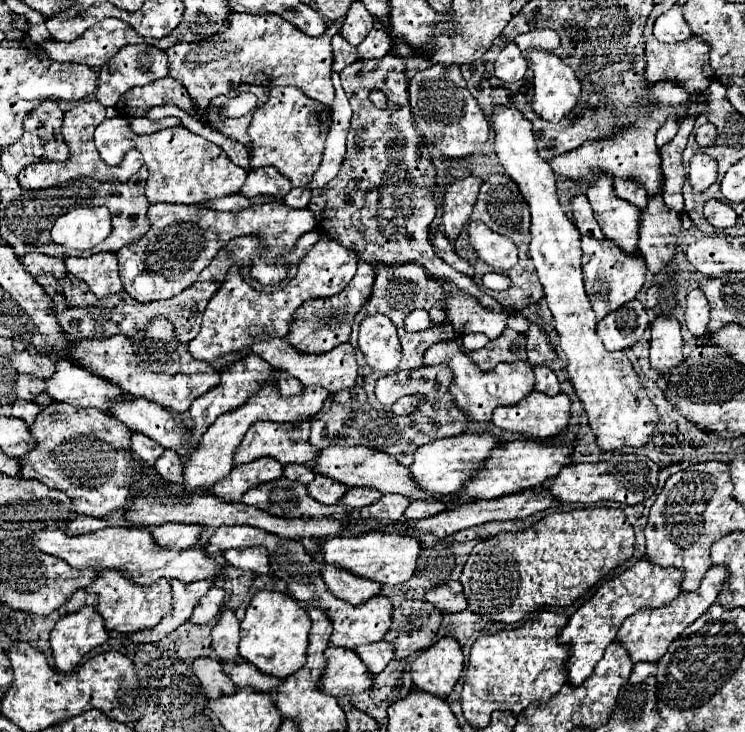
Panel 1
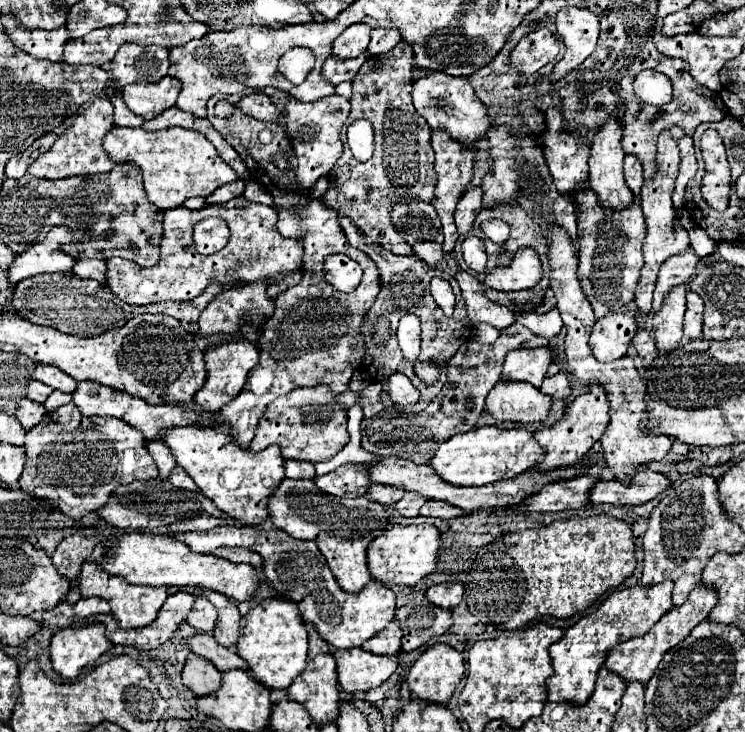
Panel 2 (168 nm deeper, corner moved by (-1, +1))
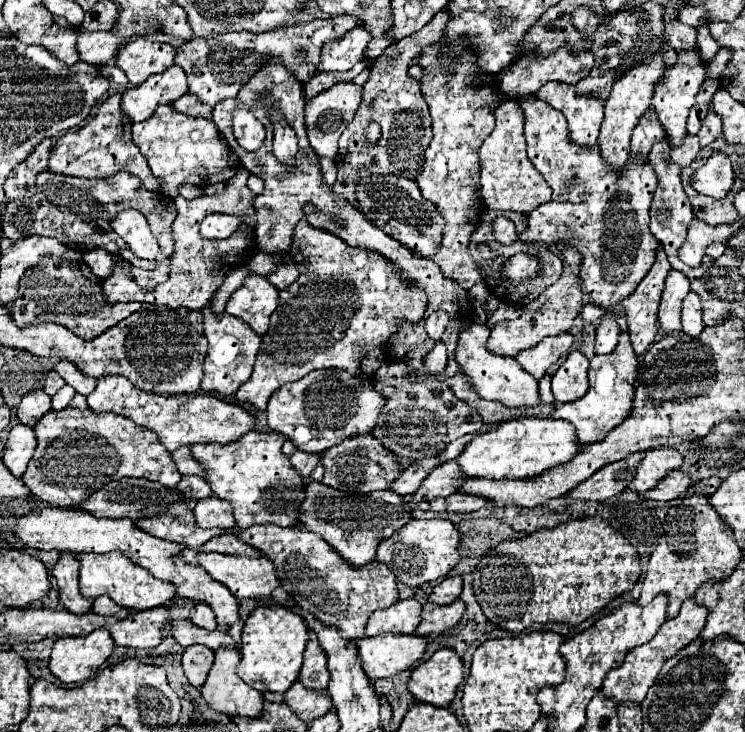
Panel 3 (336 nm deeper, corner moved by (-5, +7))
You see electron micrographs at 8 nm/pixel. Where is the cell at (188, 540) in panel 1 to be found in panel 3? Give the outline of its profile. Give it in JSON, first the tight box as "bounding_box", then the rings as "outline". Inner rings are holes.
{"bounding_box":[194,498,234,528],"outline":[[[208,498],[196,502],[194,508],[196,522],[200,528],[234,528],[234,516],[232,516],[232,506],[226,500],[220,498]]]}

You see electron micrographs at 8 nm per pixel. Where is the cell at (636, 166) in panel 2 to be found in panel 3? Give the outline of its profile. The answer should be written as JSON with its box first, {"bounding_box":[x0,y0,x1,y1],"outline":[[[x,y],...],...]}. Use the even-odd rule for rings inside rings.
{"bounding_box":[632,108,666,156],"outline":[[[652,108],[640,118],[640,122],[636,124],[634,132],[632,132],[632,154],[642,154],[646,156],[650,152],[650,148],[666,138],[666,128],[660,124],[656,112],[652,112]]]}

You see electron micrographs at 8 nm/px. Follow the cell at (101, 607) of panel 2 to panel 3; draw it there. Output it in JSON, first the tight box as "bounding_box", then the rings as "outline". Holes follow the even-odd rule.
{"bounding_box":[92,596,130,618],"outline":[[[102,596],[102,598],[96,598],[94,600],[94,608],[92,608],[96,614],[102,614],[102,616],[114,616],[114,618],[126,618],[130,614],[128,608],[124,606],[118,606],[114,600],[110,600],[108,596]]]}

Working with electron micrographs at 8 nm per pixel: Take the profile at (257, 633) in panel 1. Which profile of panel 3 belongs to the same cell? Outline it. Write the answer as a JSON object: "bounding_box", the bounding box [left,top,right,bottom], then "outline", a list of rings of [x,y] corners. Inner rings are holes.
{"bounding_box":[238,606,308,694],"outline":[[[258,606],[250,612],[242,642],[240,642],[240,664],[238,676],[256,688],[258,692],[280,692],[284,694],[296,680],[302,666],[302,652],[308,642],[308,626],[304,620],[282,606]]]}

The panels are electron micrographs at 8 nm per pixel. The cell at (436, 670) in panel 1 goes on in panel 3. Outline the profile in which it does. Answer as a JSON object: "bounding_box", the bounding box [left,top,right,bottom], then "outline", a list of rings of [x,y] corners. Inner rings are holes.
{"bounding_box":[408,648,464,708],"outline":[[[440,648],[430,660],[412,670],[408,690],[418,702],[446,708],[452,702],[462,676],[464,666],[458,654],[450,648]]]}

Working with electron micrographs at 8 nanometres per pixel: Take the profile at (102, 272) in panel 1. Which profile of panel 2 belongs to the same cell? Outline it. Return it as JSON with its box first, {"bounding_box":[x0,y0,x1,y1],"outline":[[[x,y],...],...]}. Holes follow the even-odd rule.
{"bounding_box":[72,258,106,284],"outline":[[[92,258],[92,260],[76,260],[72,272],[80,278],[92,278],[100,284],[106,284],[106,262]]]}

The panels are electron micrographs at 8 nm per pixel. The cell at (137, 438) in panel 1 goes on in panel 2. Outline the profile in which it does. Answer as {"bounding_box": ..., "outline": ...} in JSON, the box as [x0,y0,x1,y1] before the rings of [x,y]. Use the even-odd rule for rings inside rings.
{"bounding_box":[148,440,176,480],"outline":[[[154,440],[154,442],[148,442],[148,452],[150,452],[150,456],[152,456],[154,462],[156,462],[158,476],[160,476],[162,480],[166,480],[168,474],[170,474],[170,470],[176,466],[176,460],[174,460],[174,456],[170,454],[168,446],[164,446],[160,440]]]}

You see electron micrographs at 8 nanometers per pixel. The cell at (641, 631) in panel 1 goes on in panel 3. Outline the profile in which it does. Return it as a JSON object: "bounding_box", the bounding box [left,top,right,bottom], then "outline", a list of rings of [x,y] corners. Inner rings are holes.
{"bounding_box":[602,600,708,704],"outline":[[[684,600],[682,610],[676,618],[666,620],[662,624],[662,628],[658,630],[658,634],[648,644],[628,652],[628,656],[624,658],[624,664],[620,668],[614,668],[612,672],[608,672],[608,676],[602,684],[604,696],[614,698],[616,704],[624,704],[624,702],[642,704],[642,700],[646,698],[648,688],[656,682],[656,676],[658,676],[662,664],[666,660],[670,660],[672,656],[676,656],[678,650],[682,650],[684,646],[688,646],[692,640],[696,640],[700,636],[704,624],[706,624],[706,616],[708,616],[708,612],[704,612],[704,608],[700,608],[694,600]]]}

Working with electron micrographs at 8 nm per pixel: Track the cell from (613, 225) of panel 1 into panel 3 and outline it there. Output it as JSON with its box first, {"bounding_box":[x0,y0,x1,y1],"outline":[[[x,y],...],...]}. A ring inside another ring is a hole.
{"bounding_box":[598,54,666,168],"outline":[[[654,54],[654,58],[648,58],[644,62],[640,62],[638,66],[634,66],[632,70],[624,72],[612,86],[612,92],[606,100],[606,112],[604,112],[604,122],[600,128],[600,136],[598,136],[598,146],[602,150],[604,160],[612,166],[612,168],[624,168],[628,156],[630,156],[630,134],[634,130],[634,126],[638,124],[640,116],[650,108],[652,102],[652,94],[656,88],[656,82],[662,78],[666,70],[666,62],[660,54]]]}

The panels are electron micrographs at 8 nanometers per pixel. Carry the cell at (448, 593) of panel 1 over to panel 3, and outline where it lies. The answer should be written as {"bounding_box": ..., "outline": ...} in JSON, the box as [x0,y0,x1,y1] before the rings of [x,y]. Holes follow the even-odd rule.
{"bounding_box":[428,576,462,604],"outline":[[[452,576],[452,578],[444,578],[440,584],[434,586],[432,594],[428,596],[430,602],[434,604],[452,604],[462,592],[462,578],[460,576]]]}

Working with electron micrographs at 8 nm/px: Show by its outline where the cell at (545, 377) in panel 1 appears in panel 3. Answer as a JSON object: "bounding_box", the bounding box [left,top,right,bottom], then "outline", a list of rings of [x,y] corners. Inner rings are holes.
{"bounding_box":[552,350,588,402],"outline":[[[574,350],[552,378],[552,394],[556,402],[574,402],[588,392],[588,358]]]}

